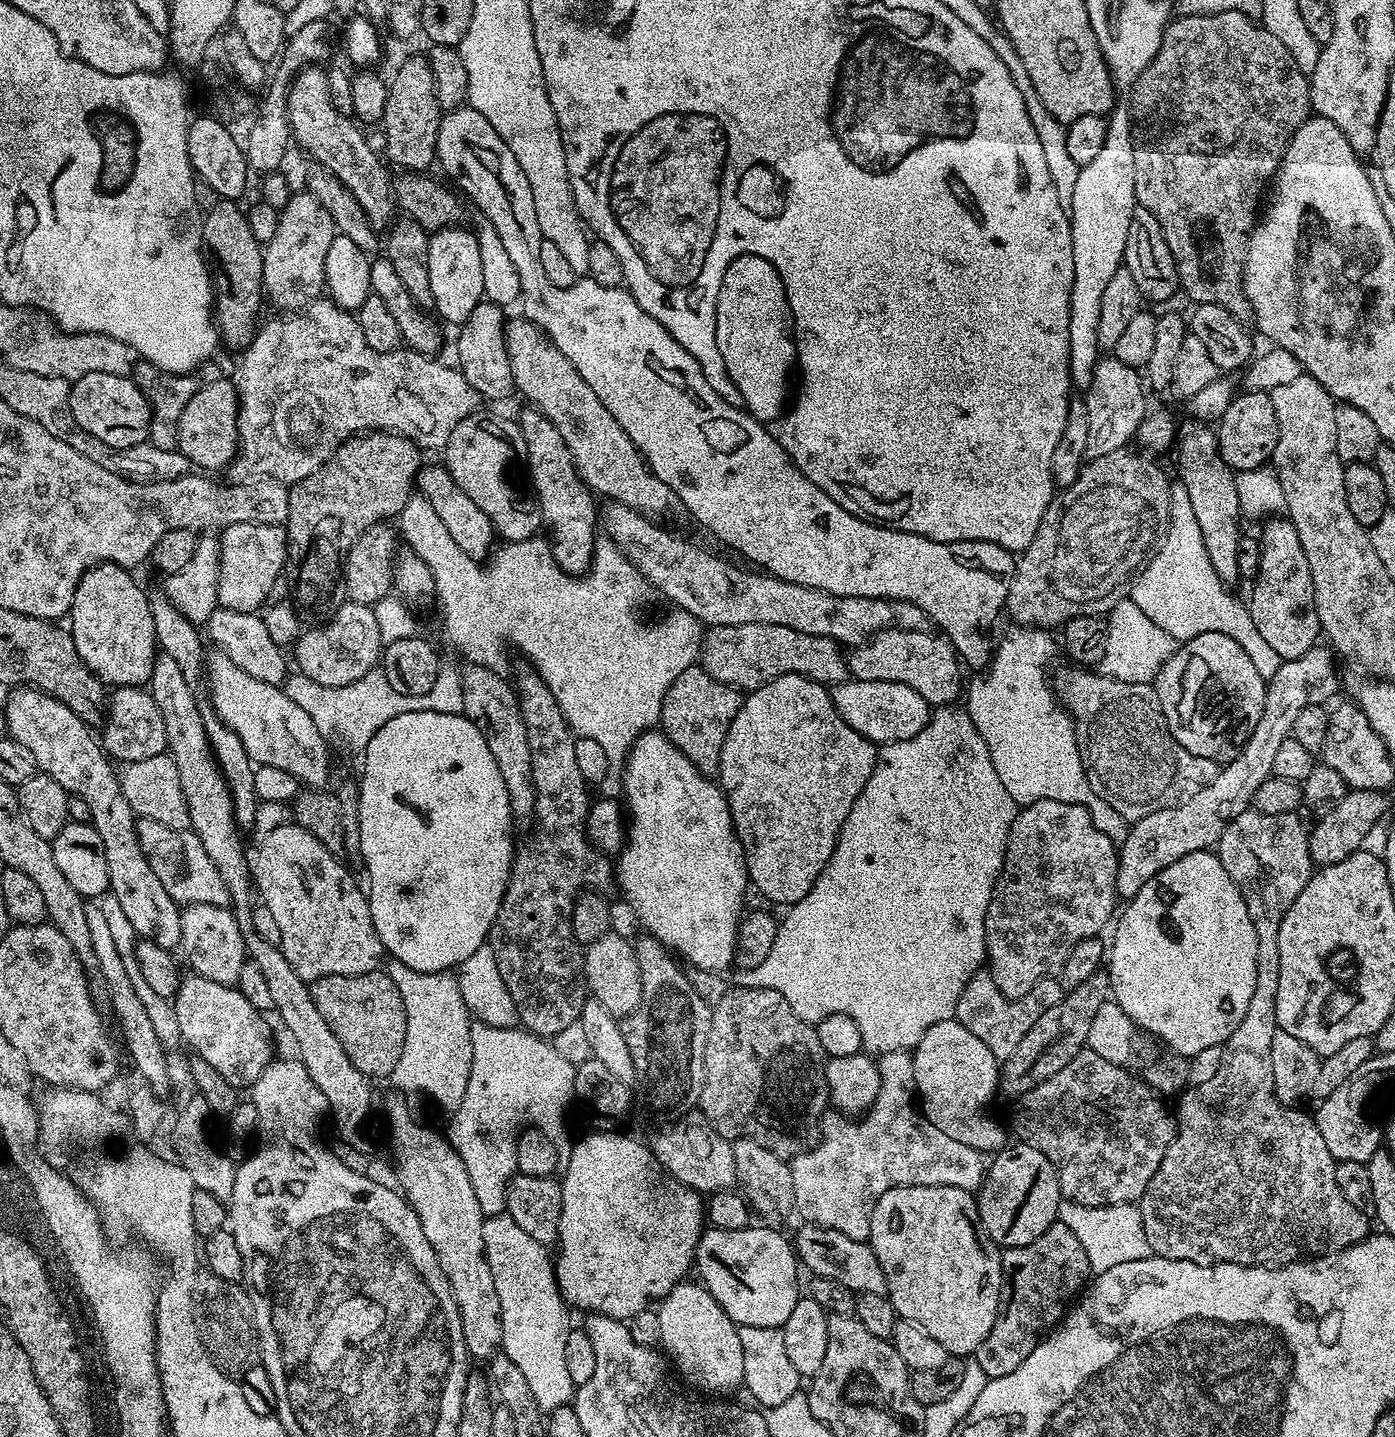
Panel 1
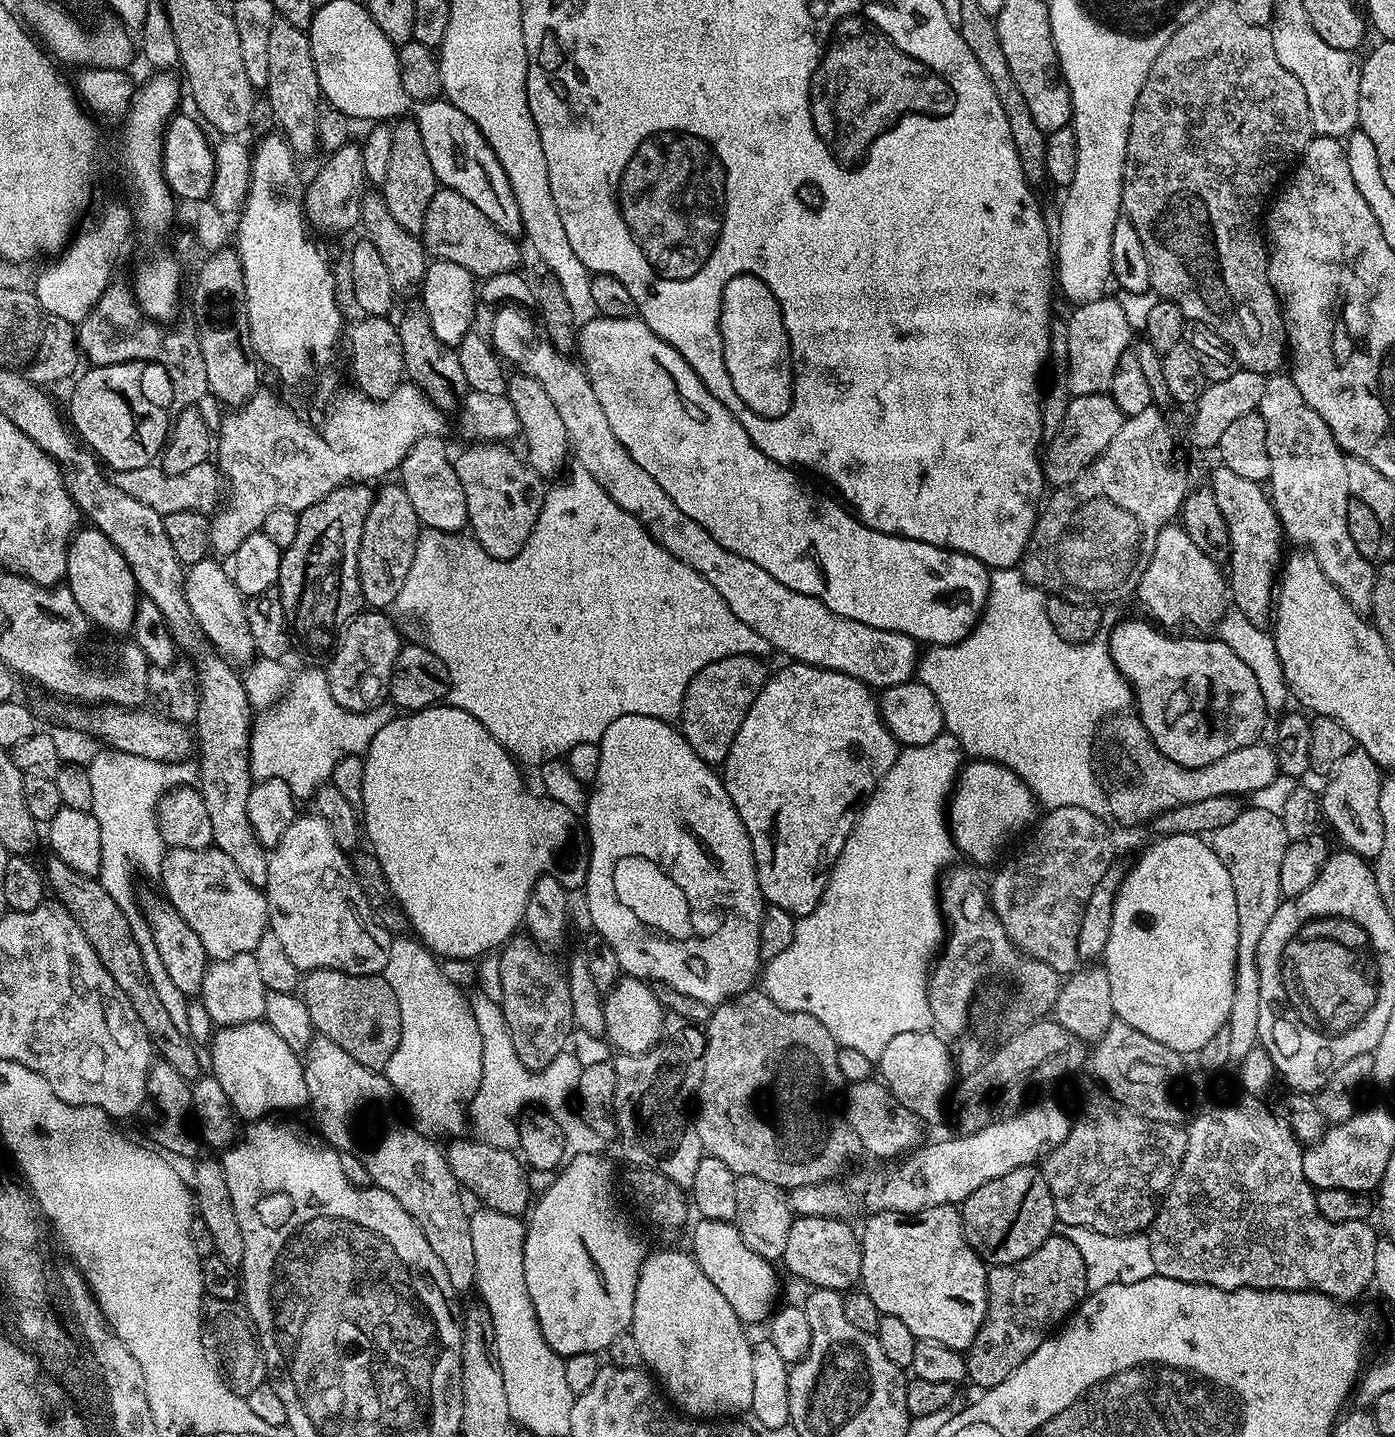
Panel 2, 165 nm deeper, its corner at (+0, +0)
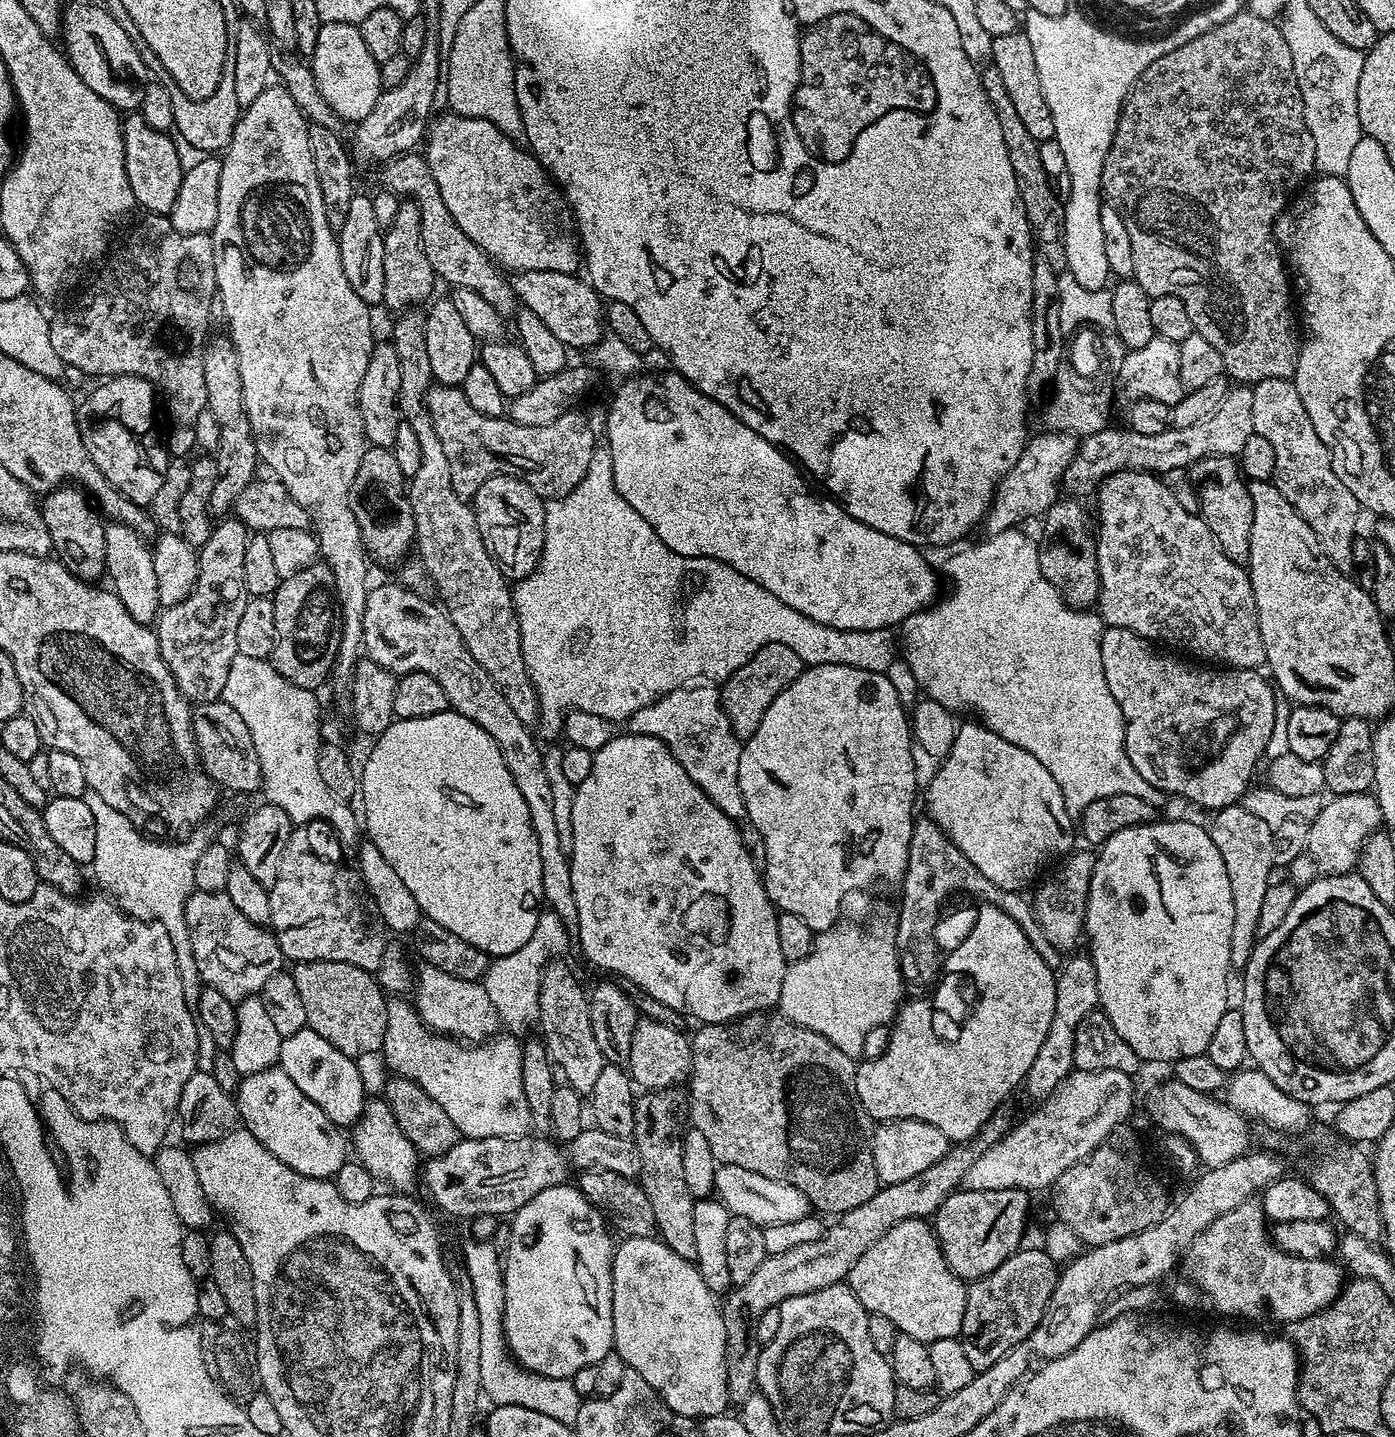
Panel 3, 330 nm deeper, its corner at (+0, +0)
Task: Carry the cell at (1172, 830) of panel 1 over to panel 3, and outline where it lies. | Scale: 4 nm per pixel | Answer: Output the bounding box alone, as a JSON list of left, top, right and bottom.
[1022,954,1098,1102]

